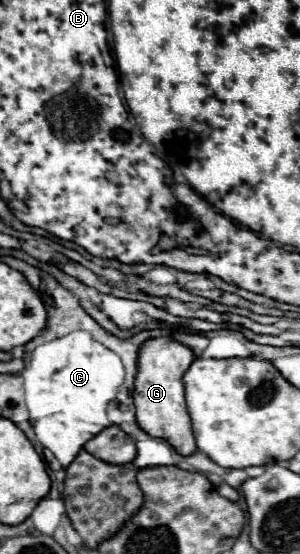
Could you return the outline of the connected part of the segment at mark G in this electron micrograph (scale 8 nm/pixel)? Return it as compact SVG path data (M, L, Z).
M173 337L147 339L139 347L137 357L137 377L133 391L137 407L137 423L151 437L169 441L181 455L191 455L197 451L195 437L191 431L191 419L185 407L185 387L183 387L183 375L193 361L195 361L193 351L187 345L175 341Z

